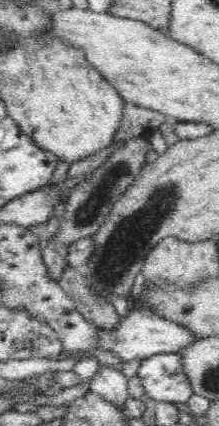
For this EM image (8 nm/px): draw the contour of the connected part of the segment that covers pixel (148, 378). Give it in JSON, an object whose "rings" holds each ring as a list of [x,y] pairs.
{"rings":[[[179,353],[155,354],[147,357],[138,368],[137,375],[143,384],[145,394],[154,401],[187,403],[193,387],[183,371]]]}

